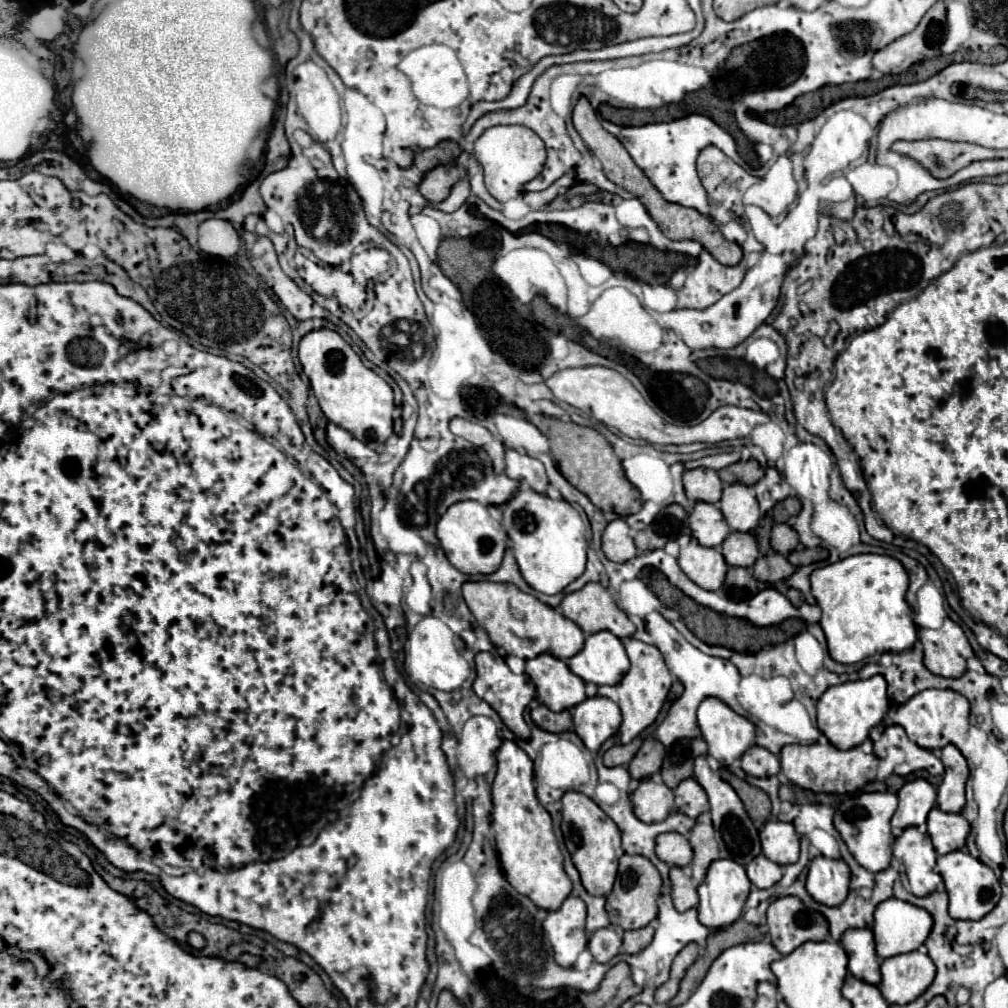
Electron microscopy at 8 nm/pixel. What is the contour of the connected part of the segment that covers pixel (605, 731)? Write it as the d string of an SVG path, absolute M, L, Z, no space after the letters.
M591 697L571 709L575 733L581 737L585 747L593 753L599 751L605 739L617 733L621 725L619 707L607 697Z

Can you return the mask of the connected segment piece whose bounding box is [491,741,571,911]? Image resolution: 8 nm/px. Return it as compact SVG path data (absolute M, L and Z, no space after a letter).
M503 741L497 749L497 775L493 781L491 817L501 867L511 887L529 897L539 909L557 911L571 893L571 881L563 871L563 855L553 833L551 815L535 795L533 761L513 741Z

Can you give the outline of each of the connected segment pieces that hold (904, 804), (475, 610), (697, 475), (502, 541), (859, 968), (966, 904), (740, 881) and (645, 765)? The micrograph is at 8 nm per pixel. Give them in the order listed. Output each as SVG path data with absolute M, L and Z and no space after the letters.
M915 779L905 783L899 791L899 807L891 819L893 829L917 827L925 831L925 819L931 807L935 807L935 789L925 779Z
M467 581L463 585L463 599L477 623L489 633L495 647L521 659L533 659L541 653L549 653L557 659L569 659L583 647L583 631L571 621L557 613L553 607L541 603L537 597L523 593L511 583L489 583L489 581Z
M689 469L683 473L683 487L685 495L691 501L707 501L707 503L717 503L721 499L723 483L713 469Z
M473 501L455 503L453 507L449 507L449 511L437 523L437 539L449 563L465 575L475 575L475 573L489 575L497 571L505 555L507 541L509 541L505 529L501 527L499 521L495 521L489 515L487 507L481 503L473 503Z
M869 927L849 929L843 933L839 943L843 945L849 957L849 971L857 979L877 985L881 981L881 971L879 971L879 957L875 953L873 931Z
M963 849L941 855L937 859L937 873L943 877L949 893L949 915L953 919L981 919L997 905L1001 897L1001 883L995 873Z
M731 859L713 861L709 865L705 881L699 885L699 905L697 905L699 923L709 929L721 929L721 927L735 923L741 917L749 889L751 889L751 883L749 883L749 877L747 877L743 865L733 863Z
M645 739L633 761L629 763L629 773L635 779L647 779L661 769L665 757L665 747L659 739Z

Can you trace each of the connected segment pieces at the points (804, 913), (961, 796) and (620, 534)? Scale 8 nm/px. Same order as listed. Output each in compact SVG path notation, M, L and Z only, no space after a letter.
M779 897L767 909L769 937L781 955L789 955L807 941L825 941L829 921L825 915L811 911L797 897Z
M945 745L941 749L941 761L945 773L937 789L937 805L941 811L959 813L965 805L965 781L969 777L967 761L955 745Z
M623 519L611 521L603 531L603 553L609 561L625 563L637 555L633 543L633 531Z

